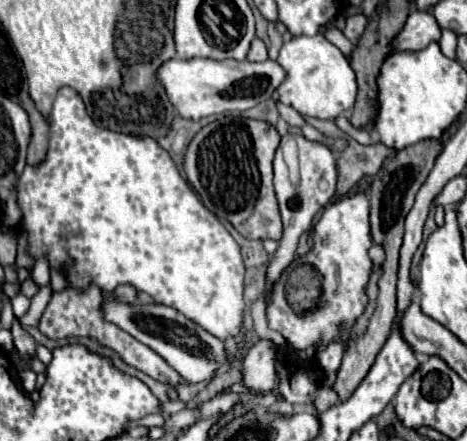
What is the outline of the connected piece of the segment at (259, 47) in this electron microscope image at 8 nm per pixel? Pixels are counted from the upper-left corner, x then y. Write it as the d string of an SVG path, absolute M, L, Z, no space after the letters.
M259 38L253 40L251 50L249 50L249 54L247 54L247 60L249 60L249 62L263 62L263 60L267 60L267 48L265 48L263 40L259 40Z

